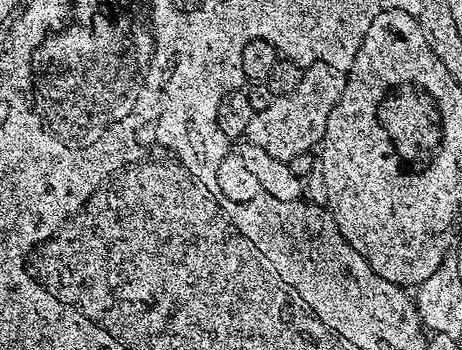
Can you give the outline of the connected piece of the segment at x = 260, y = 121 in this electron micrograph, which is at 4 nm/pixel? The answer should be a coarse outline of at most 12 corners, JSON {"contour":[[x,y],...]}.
{"contour":[[305,67],[292,92],[254,112],[245,141],[276,160],[313,151],[345,87]]}

